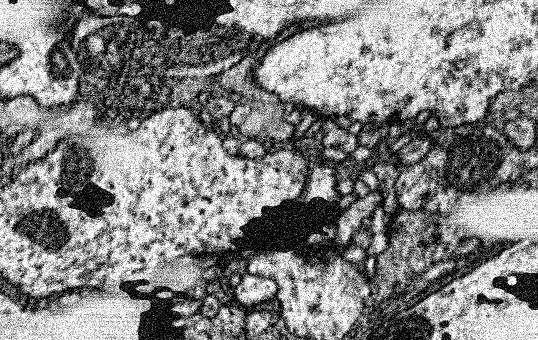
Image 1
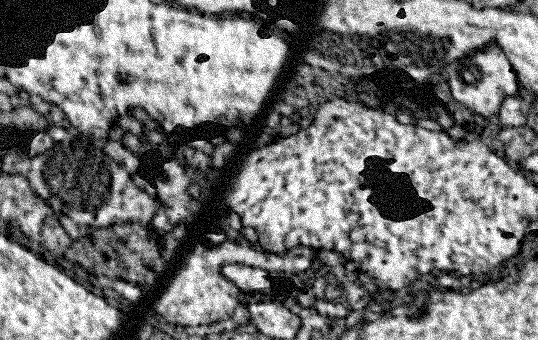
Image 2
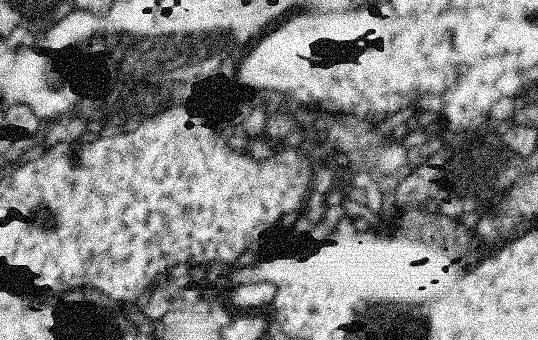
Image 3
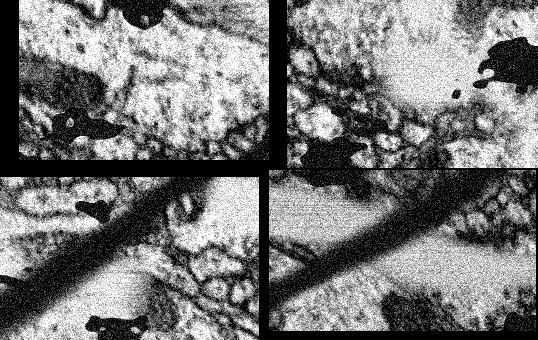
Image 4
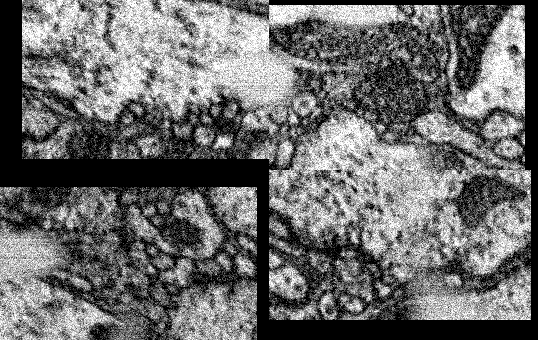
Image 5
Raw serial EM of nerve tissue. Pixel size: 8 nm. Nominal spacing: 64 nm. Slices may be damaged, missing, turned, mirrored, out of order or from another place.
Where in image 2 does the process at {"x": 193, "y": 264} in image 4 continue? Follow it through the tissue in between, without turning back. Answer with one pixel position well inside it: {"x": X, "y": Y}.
{"x": 515, "y": 113}

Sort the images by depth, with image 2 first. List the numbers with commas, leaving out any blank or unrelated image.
2, 3, 1, 5, 4

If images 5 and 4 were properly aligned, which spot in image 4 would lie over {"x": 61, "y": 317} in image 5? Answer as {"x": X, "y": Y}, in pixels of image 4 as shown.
{"x": 344, "y": 281}

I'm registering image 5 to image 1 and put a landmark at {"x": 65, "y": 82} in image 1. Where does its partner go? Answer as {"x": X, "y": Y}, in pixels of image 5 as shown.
{"x": 459, "y": 96}

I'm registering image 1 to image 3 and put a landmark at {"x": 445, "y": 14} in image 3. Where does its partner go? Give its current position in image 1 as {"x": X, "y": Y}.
{"x": 439, "y": 15}

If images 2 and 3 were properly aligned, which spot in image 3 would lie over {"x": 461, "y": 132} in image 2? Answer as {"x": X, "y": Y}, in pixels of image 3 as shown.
{"x": 73, "y": 138}

